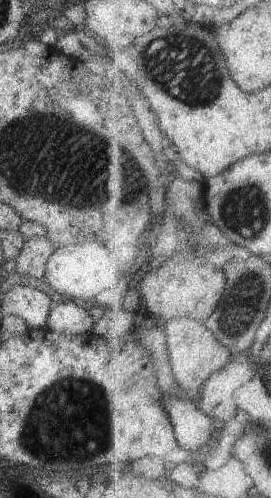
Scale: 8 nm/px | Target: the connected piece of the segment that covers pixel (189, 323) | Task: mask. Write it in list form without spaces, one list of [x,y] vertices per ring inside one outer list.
[[[183,316],[168,320],[165,325],[167,325],[165,333],[169,339],[169,355],[171,355],[175,382],[192,394],[199,394],[211,375],[229,365],[235,357],[232,351],[215,337],[204,321]]]

